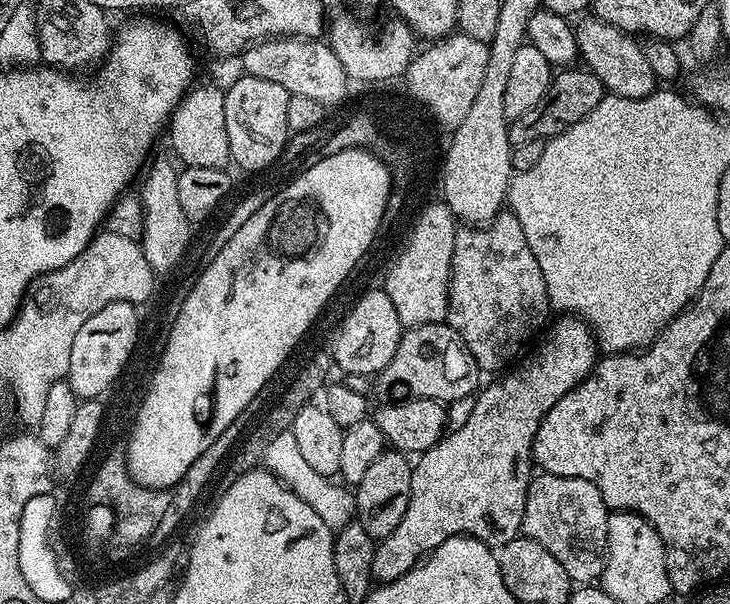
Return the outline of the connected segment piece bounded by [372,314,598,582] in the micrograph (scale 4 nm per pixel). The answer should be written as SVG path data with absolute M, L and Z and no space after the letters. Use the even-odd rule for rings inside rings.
M571 314L556 319L551 321L547 329L548 340L537 346L533 356L525 355L519 361L520 368L513 367L505 371L496 378L501 380L488 385L485 383L475 393L474 410L470 410L470 418L466 418L462 426L451 429L430 450L419 453L412 470L410 506L406 506L406 514L402 514L402 522L398 522L398 527L386 539L379 541L374 550L372 575L377 581L402 578L402 574L417 567L432 549L442 546L442 542L455 536L472 536L489 548L499 550L503 544L521 535L526 494L534 475L532 447L538 426L550 406L554 406L562 394L574 390L574 386L578 386L591 374L598 359L598 345L588 323Z

